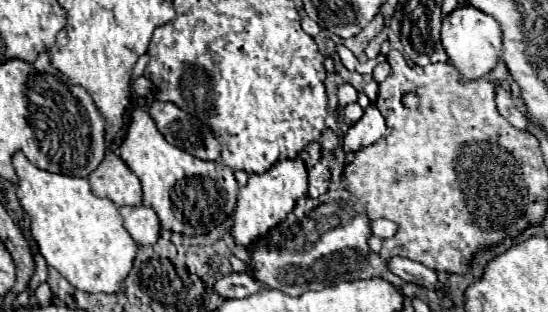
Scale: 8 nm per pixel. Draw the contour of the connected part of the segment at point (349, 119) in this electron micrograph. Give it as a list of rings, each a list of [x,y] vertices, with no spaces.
[[[350,103],[350,105],[346,105],[344,107],[344,123],[350,127],[350,125],[354,125],[360,117],[362,117],[362,107],[358,105],[358,103]]]

